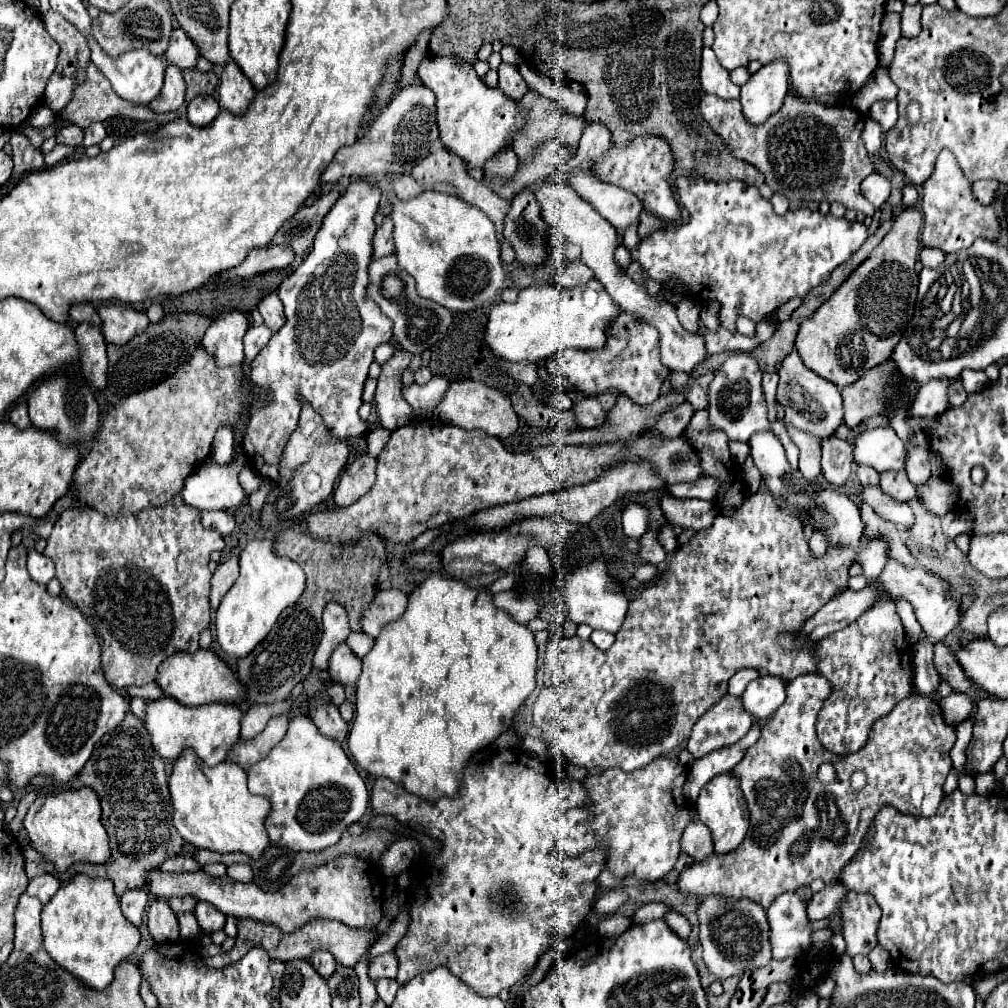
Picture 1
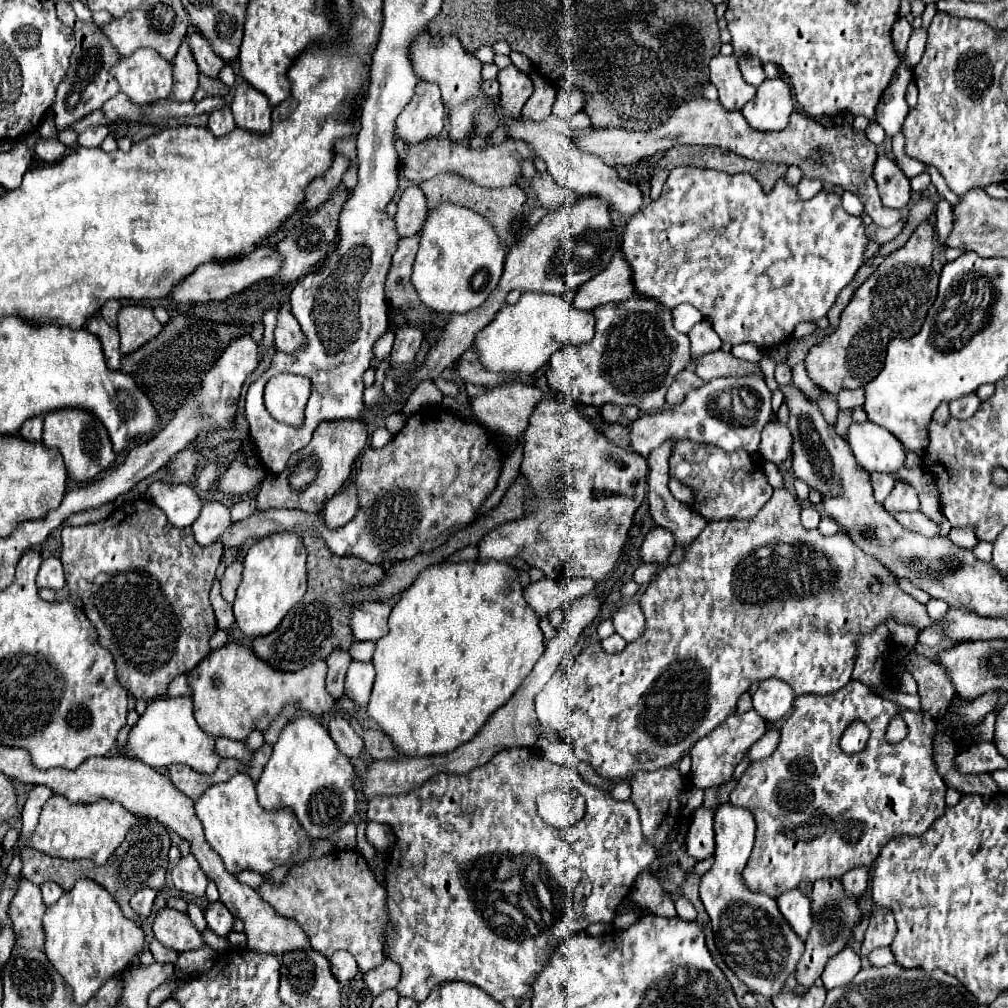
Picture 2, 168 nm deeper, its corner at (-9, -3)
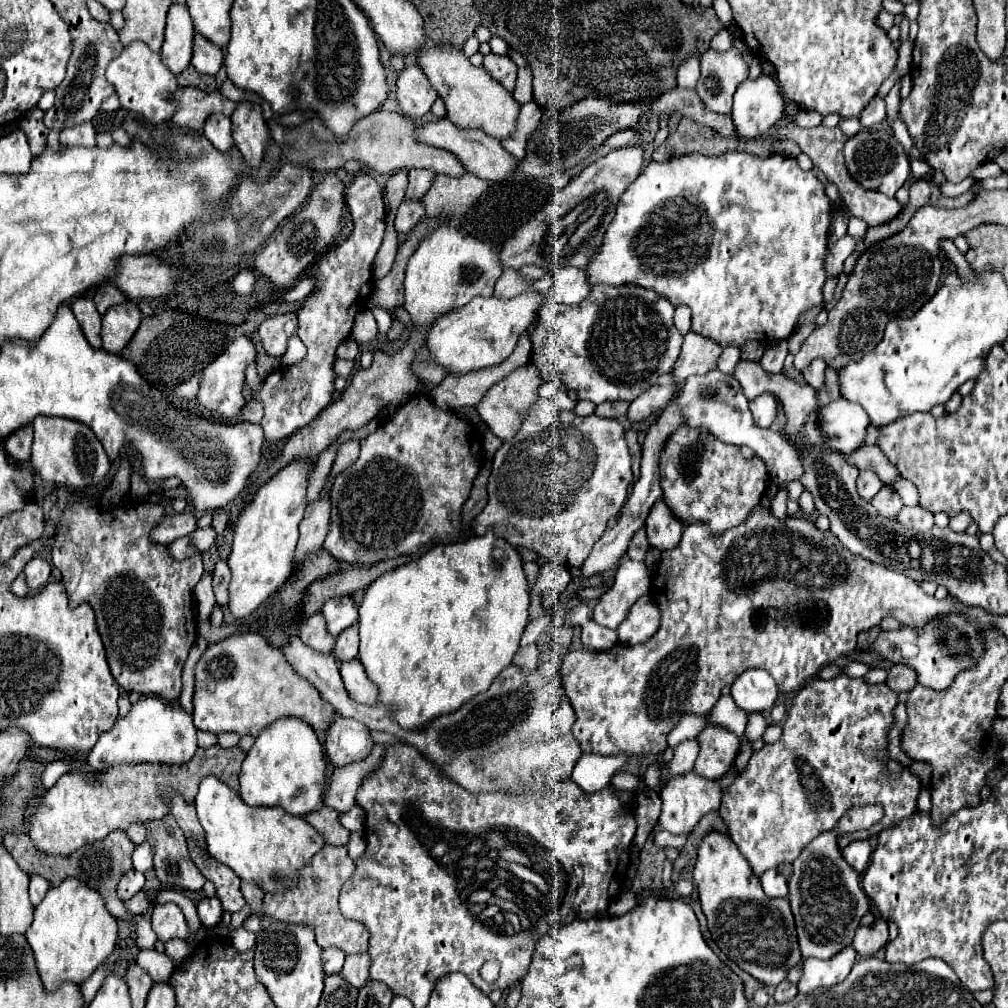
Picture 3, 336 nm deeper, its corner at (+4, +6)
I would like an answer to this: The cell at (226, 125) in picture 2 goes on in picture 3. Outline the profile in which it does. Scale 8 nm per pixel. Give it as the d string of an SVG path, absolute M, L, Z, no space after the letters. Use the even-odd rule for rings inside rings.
M212 113L204 121L204 131L202 133L220 151L228 151L234 145L232 135L230 135L230 119L224 113Z

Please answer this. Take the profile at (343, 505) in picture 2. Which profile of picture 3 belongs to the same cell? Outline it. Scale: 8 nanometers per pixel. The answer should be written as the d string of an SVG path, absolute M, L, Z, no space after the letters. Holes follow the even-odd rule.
M320 497L306 507L304 519L300 523L300 539L296 547L294 565L304 559L304 555L314 553L322 547L330 529L330 499Z

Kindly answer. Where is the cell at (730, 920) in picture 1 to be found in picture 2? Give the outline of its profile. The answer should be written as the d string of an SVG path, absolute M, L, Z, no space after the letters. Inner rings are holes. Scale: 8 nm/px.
M723 804L715 812L715 862L701 878L701 902L711 918L715 944L723 954L727 966L755 992L775 996L783 990L785 980L795 972L805 942L793 934L785 922L777 902L767 894L751 892L743 886L743 870L749 860L755 840L753 814L745 808Z

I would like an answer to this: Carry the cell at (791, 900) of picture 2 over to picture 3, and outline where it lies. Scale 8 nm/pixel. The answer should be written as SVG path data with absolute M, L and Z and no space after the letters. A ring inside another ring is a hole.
M776 869L764 873L760 877L760 881L762 881L762 889L764 889L764 893L768 893L768 897L784 897L784 899L788 899L788 883Z

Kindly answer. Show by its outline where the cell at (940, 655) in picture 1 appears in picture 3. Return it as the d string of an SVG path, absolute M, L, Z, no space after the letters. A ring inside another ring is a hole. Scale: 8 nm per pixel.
M894 665L890 671L888 671L888 681L886 685L892 685L894 691L902 693L902 691L910 691L914 685L918 683L918 675L912 667L908 665Z

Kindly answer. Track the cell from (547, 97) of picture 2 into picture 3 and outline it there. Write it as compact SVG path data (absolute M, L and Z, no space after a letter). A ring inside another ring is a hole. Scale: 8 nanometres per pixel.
M510 51L508 57L518 65L518 81L516 81L516 89L514 89L514 97L518 103L528 103L534 99L534 89L532 89L532 71L528 67L528 63L524 61L524 57L516 51Z

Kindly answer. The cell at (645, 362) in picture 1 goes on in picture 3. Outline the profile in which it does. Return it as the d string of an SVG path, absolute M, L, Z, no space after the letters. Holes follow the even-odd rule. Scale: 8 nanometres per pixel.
M594 285L592 293L588 293L588 297L580 303L580 305L560 305L560 303L546 303L540 313L538 313L538 321L532 329L532 355L530 355L530 363L538 369L542 383L548 383L550 379L560 379L568 389L576 391L578 399L590 399L592 403L604 403L604 401L628 401L632 403L636 397L640 397L650 385L656 383L656 379L662 373L672 371L672 365L676 363L678 355L680 355L680 347L682 347L682 335L676 329L674 321L674 307L668 299L660 297L658 293L638 287L638 285L620 285L620 287L612 287L612 285Z

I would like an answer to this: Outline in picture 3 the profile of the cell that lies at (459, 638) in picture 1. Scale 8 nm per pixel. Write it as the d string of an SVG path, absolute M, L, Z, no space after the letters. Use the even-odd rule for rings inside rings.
M488 531L484 537L472 537L472 539L462 541L462 543L438 545L438 547L430 549L426 555L422 555L418 561L410 561L408 565L402 565L394 571L380 575L366 589L366 595L360 603L360 661L364 665L366 677L378 687L378 703L382 703L384 707L390 709L392 717L398 721L398 725L402 729L422 731L436 717L454 713L464 703L468 703L472 697L486 691L490 687L490 683L494 681L494 677L500 671L504 671L508 665L512 665L512 659L520 647L522 631L528 623L530 595L526 589L528 589L528 581L526 581L526 575L522 571L522 561L520 561L518 551L514 547L510 547L506 541L500 541L500 537L496 537L492 531Z

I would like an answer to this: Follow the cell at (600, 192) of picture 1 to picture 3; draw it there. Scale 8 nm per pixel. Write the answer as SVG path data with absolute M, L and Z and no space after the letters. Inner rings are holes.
M430 45L428 49L424 49L424 53L420 53L418 65L424 69L438 95L444 99L448 109L446 117L458 129L480 129L500 141L516 133L516 121L522 105L498 81L488 77L482 67L472 67L462 49L440 49L436 45Z

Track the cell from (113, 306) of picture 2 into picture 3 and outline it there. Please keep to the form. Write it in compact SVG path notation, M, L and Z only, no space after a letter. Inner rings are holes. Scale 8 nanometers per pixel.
M112 283L102 285L102 287L94 293L94 303L96 303L96 309L98 309L100 315L104 315L108 307L112 307L112 305L116 305L116 303L122 303L122 301L126 301L124 293L122 293L116 285L112 285Z

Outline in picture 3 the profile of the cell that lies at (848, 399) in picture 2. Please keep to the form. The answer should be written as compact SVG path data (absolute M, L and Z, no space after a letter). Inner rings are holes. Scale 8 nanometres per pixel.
M816 359L816 361L812 361L812 365L810 365L808 369L804 369L804 379L806 379L816 391L820 391L820 389L824 387L824 371L826 371L824 361Z

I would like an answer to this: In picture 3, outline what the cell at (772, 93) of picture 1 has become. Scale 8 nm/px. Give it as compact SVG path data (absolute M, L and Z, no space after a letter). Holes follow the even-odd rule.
M772 77L744 81L734 93L732 121L740 137L754 139L764 135L784 115L784 99Z

